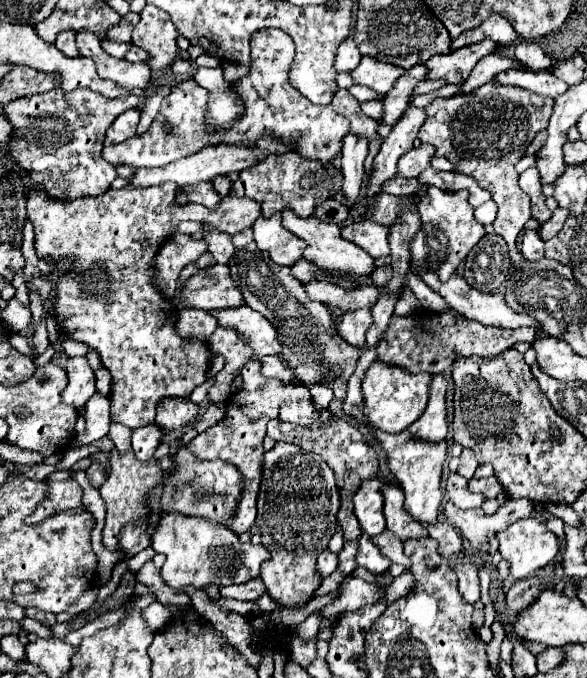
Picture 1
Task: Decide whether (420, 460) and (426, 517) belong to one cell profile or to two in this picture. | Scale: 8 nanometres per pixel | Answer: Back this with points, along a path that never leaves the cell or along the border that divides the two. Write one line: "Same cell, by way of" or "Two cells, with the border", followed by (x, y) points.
Same cell, by way of (424, 494), (430, 505)

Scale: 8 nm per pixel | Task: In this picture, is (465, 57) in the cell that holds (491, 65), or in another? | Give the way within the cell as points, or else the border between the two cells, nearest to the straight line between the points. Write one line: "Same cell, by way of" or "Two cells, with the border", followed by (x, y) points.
Two cells, with the border (464, 82), (470, 77), (472, 70), (475, 69), (476, 64), (479, 63), (481, 59), (484, 59), (486, 56), (495, 54), (499, 51)

